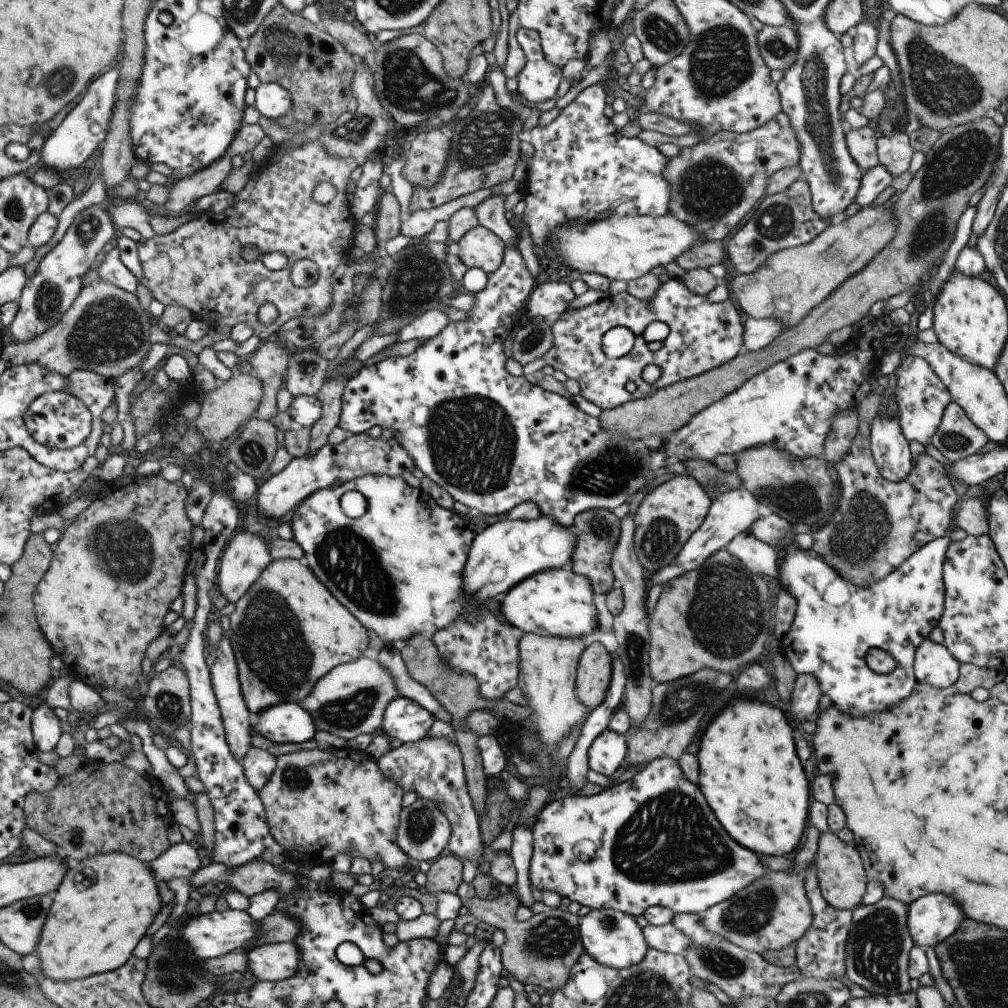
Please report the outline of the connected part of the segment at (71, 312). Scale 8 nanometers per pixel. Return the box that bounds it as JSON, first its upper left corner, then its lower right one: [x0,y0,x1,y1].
[2,279,151,379]

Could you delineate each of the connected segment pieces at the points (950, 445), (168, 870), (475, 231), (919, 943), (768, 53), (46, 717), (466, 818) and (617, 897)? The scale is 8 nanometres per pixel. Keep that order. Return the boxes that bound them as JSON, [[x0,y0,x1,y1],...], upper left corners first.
[[929,402,987,463],[148,841,199,881],[458,225,504,275],[906,894,963,948],[755,25,797,70],[32,703,62,750],[376,738,480,860],[526,757,766,917]]

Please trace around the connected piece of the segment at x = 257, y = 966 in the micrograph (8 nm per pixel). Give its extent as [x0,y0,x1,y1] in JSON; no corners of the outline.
[246,942,298,981]

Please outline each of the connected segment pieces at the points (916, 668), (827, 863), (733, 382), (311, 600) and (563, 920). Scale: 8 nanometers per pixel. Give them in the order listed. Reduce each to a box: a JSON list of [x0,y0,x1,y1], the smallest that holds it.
[[912,638,959,689],[814,833,866,909],[598,118,1000,439],[227,559,367,716],[460,890,584,993]]

